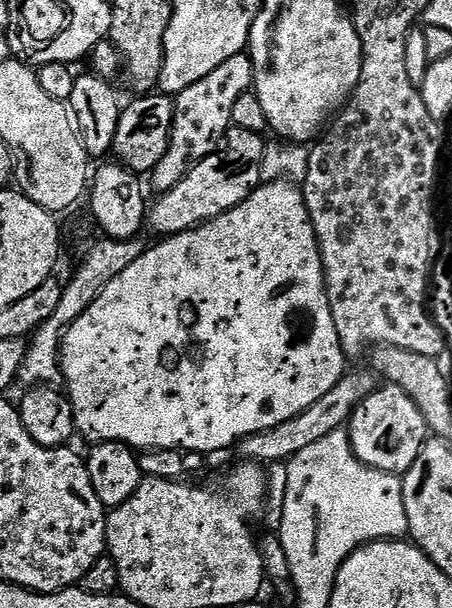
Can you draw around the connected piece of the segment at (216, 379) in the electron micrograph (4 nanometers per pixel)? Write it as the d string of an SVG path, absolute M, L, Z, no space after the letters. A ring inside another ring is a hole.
M286 179L263 182L246 200L239 202L239 206L235 206L231 210L219 214L219 218L209 220L207 223L200 224L199 227L192 228L186 232L180 232L174 236L158 239L156 243L157 245L154 243L152 246L149 246L141 257L135 259L135 262L132 262L131 266L127 267L127 270L123 270L118 277L111 279L111 282L107 283L106 288L91 302L87 310L83 311L83 314L80 314L79 318L75 319L74 324L66 330L61 340L60 362L63 384L67 389L67 395L73 407L77 432L80 435L85 435L89 439L89 442L101 444L105 440L114 440L120 444L128 444L134 450L181 448L184 452L200 452L202 454L221 452L224 448L232 449L237 441L243 439L244 436L259 434L263 430L271 430L271 426L279 426L279 422L287 422L291 418L303 414L303 410L307 410L307 406L319 402L319 398L323 398L323 394L327 394L327 390L331 390L331 386L335 386L340 382L341 377L347 371L347 357L345 351L341 348L339 334L335 330L335 318L331 318L331 302L327 296L323 258L319 254L319 242L313 229L313 223L309 221L309 211L305 205L305 193L296 183Z

